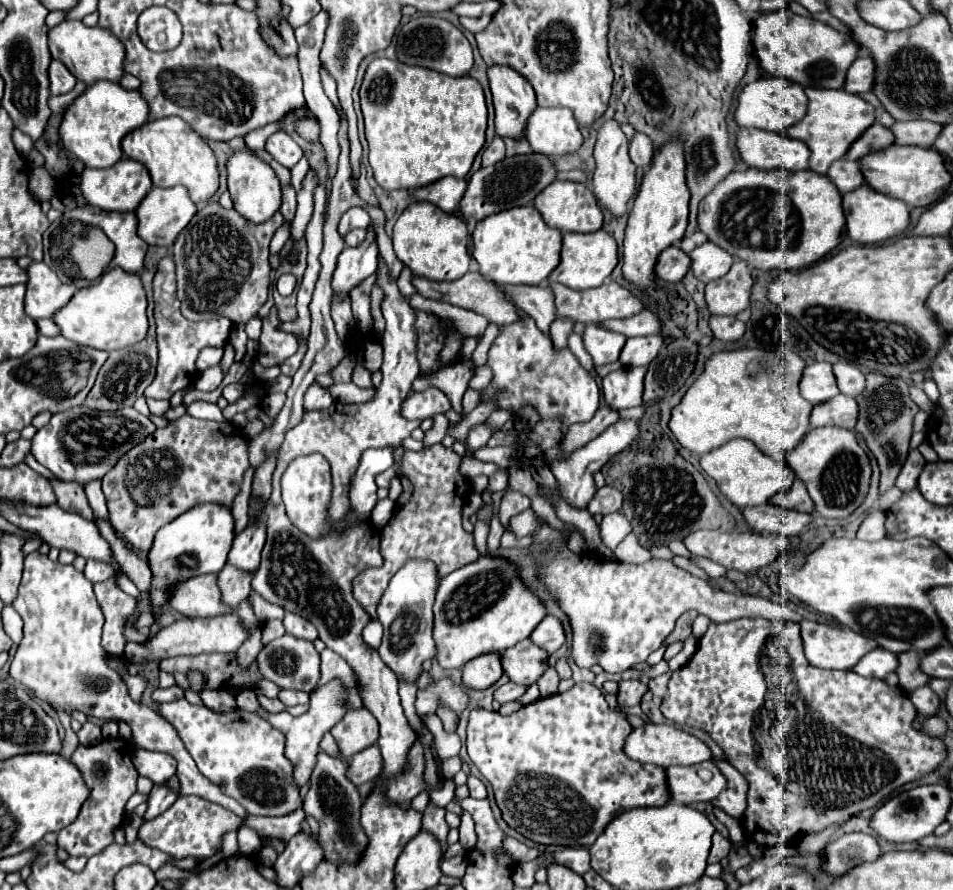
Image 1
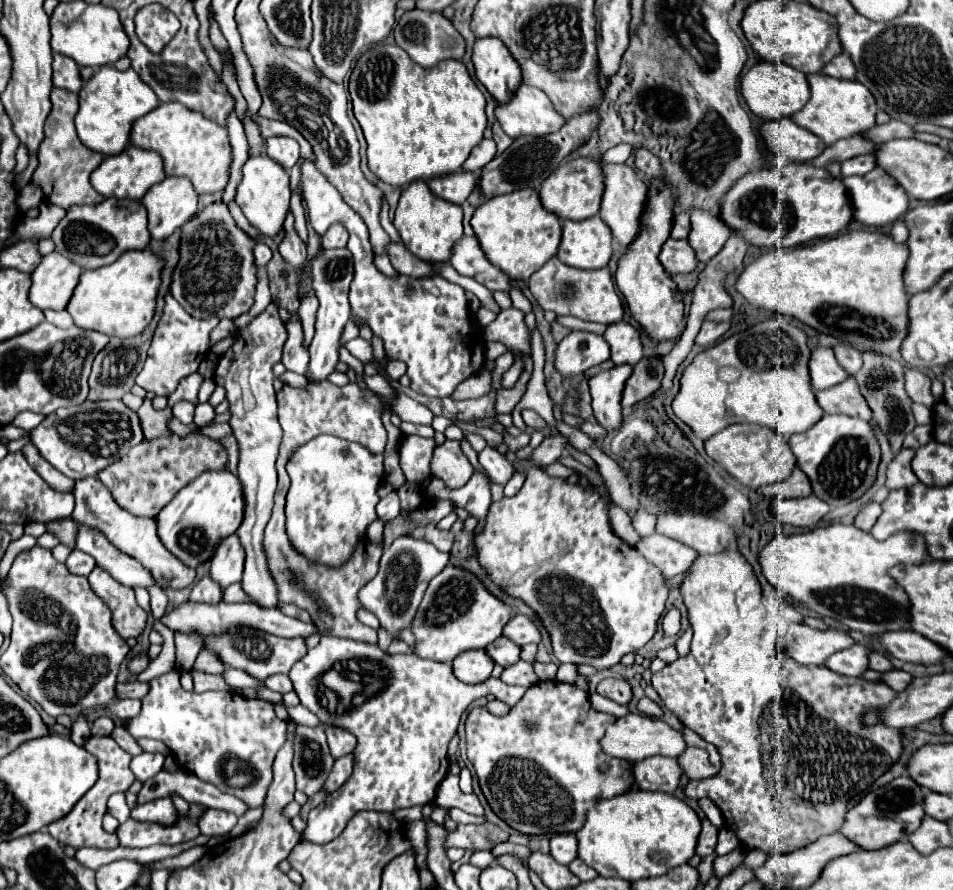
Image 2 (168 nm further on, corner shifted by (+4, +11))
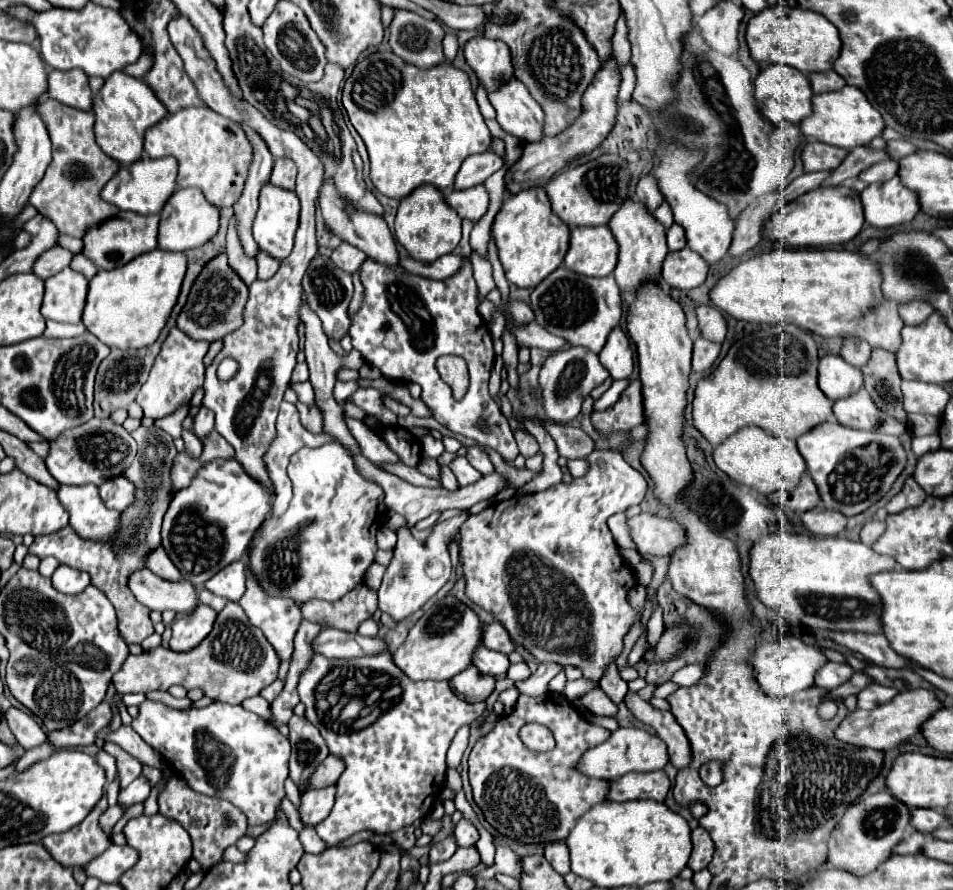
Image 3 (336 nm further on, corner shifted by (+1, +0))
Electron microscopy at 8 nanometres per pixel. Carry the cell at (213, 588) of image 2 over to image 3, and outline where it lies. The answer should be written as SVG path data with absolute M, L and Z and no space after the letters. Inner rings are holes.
M200 605L190 615L172 623L170 647L174 651L188 651L196 647L212 631L214 621L216 621L216 611L208 605Z

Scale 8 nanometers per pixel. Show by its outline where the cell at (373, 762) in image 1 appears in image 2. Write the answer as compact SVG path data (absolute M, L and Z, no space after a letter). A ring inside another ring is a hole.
M353 754L337 758L333 764L333 770L329 774L329 780L325 782L325 790L335 792L337 788L341 788L349 780L351 774L353 774Z

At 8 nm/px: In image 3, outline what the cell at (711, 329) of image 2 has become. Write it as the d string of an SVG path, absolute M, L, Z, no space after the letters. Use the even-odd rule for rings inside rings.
M706 339L694 341L694 357L692 357L692 371L694 373L708 373L718 359L720 345L708 343Z

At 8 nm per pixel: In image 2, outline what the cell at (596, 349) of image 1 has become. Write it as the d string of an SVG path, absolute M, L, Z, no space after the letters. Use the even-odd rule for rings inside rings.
M573 330L557 348L555 366L565 376L583 374L587 368L601 364L609 358L609 344L601 334Z

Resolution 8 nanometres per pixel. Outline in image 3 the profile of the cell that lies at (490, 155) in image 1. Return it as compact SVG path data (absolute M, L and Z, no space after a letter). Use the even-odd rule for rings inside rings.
M494 153L472 155L462 163L460 171L456 173L452 189L462 191L462 189L468 189L468 187L480 185L480 183L486 181L486 177L490 177L500 167L502 167L502 159L498 155L494 155Z

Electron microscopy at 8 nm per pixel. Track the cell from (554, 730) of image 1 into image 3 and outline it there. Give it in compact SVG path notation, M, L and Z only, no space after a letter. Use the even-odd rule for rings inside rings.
M548 691L548 695L542 695L542 697L520 695L514 711L508 717L500 719L490 733L482 735L476 741L474 749L470 751L468 765L470 765L470 785L472 785L474 803L482 809L486 821L498 833L502 833L514 841L520 841L520 843L564 841L568 837L568 831L574 827L576 819L580 815L584 815L584 811L588 811L594 803L604 801L604 787L608 785L600 779L584 779L584 775L576 775L576 771L572 771L572 763L576 763L576 759L586 749L596 747L602 741L606 741L608 735L610 735L608 729L586 723L584 717L580 715L580 711L574 709L574 705L560 693ZM526 723L540 723L540 725L548 727L554 735L556 747L546 753L530 751L518 735L520 727L524 727Z

